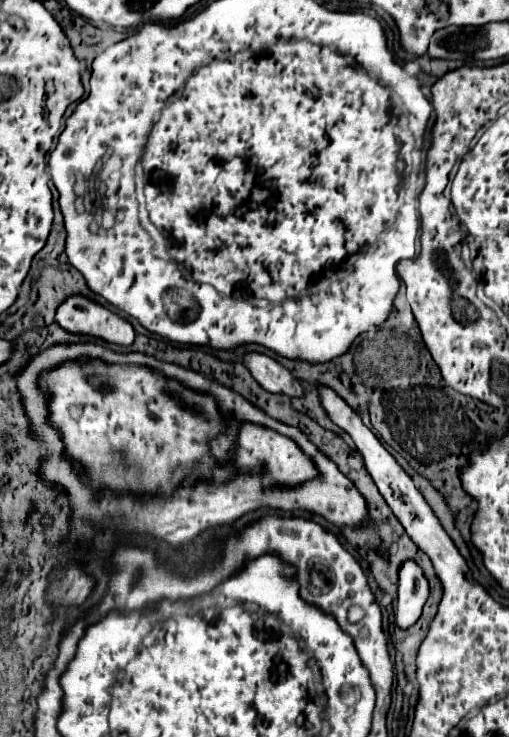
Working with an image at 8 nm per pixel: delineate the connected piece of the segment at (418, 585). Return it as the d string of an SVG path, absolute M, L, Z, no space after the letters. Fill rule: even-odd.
M408 560L398 574L398 602L396 602L396 624L402 630L408 630L422 614L422 608L428 600L430 586L422 568Z

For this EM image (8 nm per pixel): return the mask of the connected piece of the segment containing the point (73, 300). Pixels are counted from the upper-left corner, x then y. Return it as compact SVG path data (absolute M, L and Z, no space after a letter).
M84 294L68 296L56 308L56 322L74 334L96 336L124 346L134 342L134 328L126 318Z

